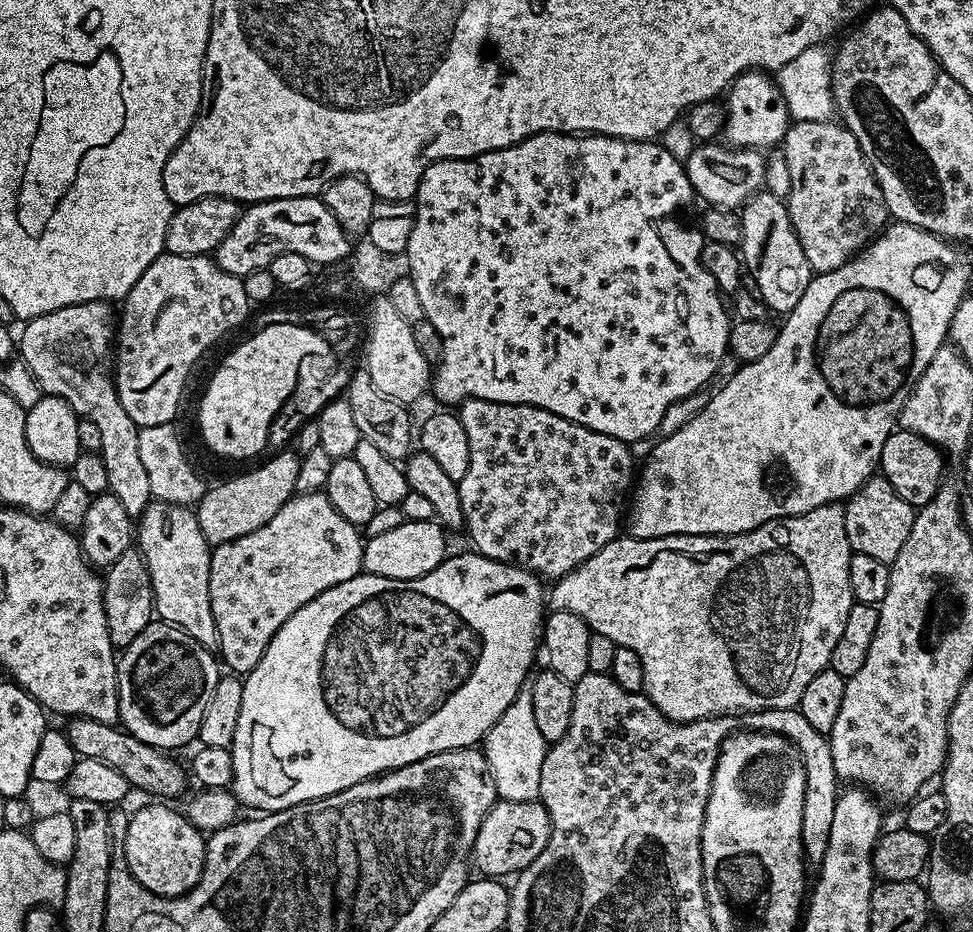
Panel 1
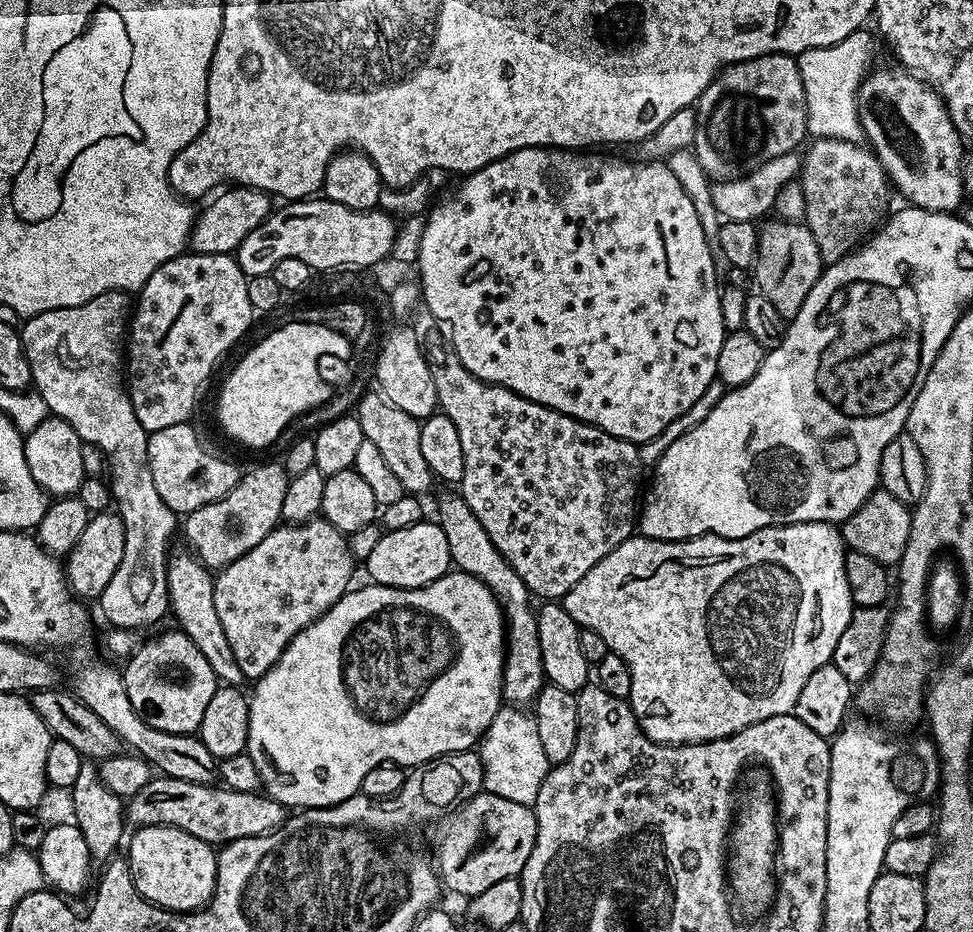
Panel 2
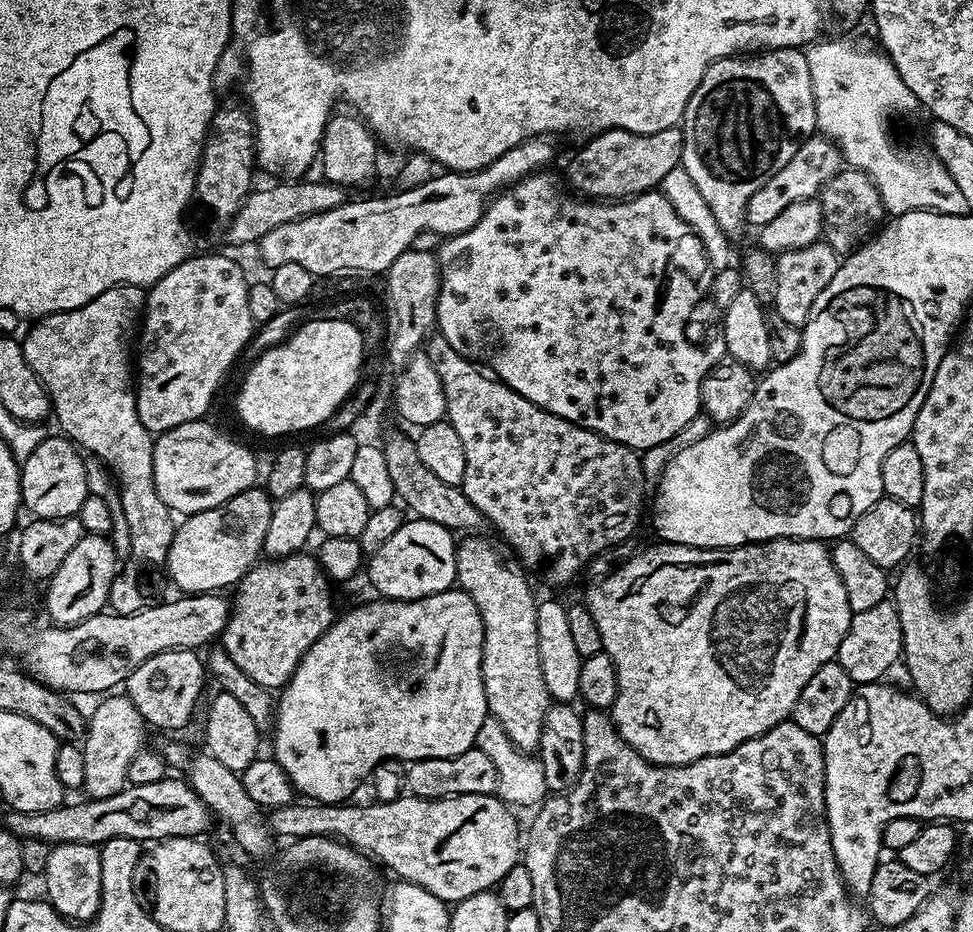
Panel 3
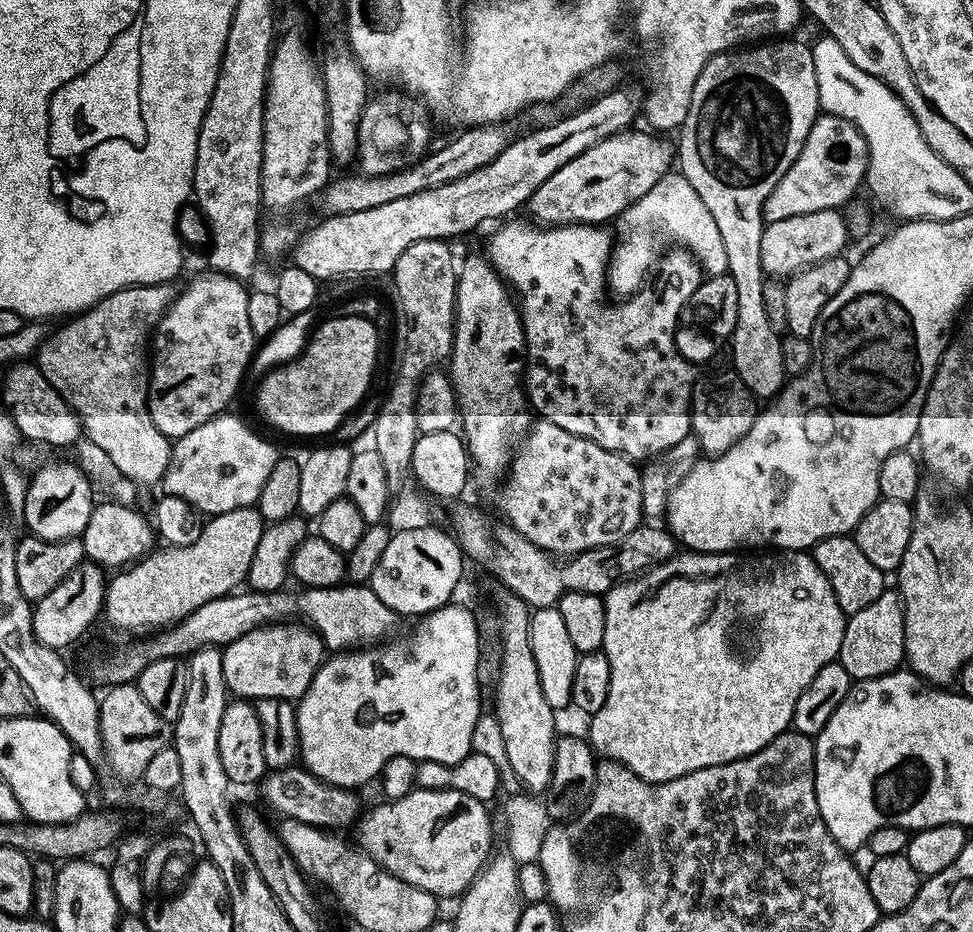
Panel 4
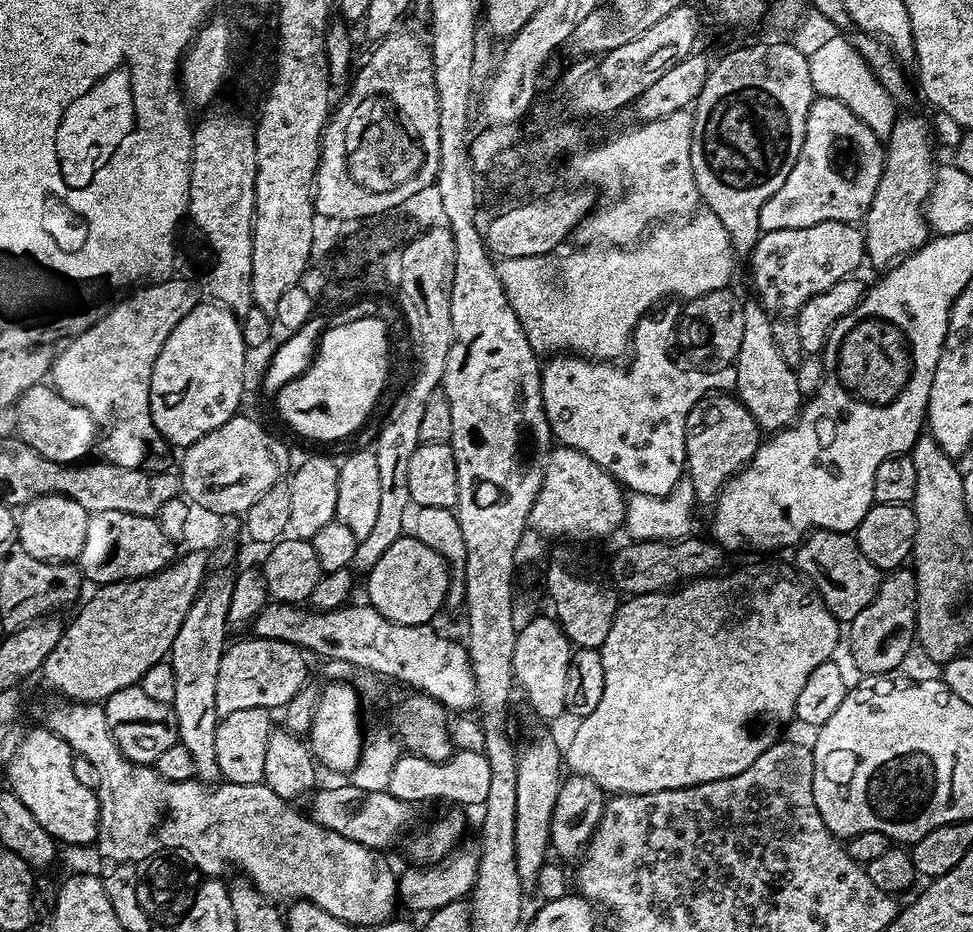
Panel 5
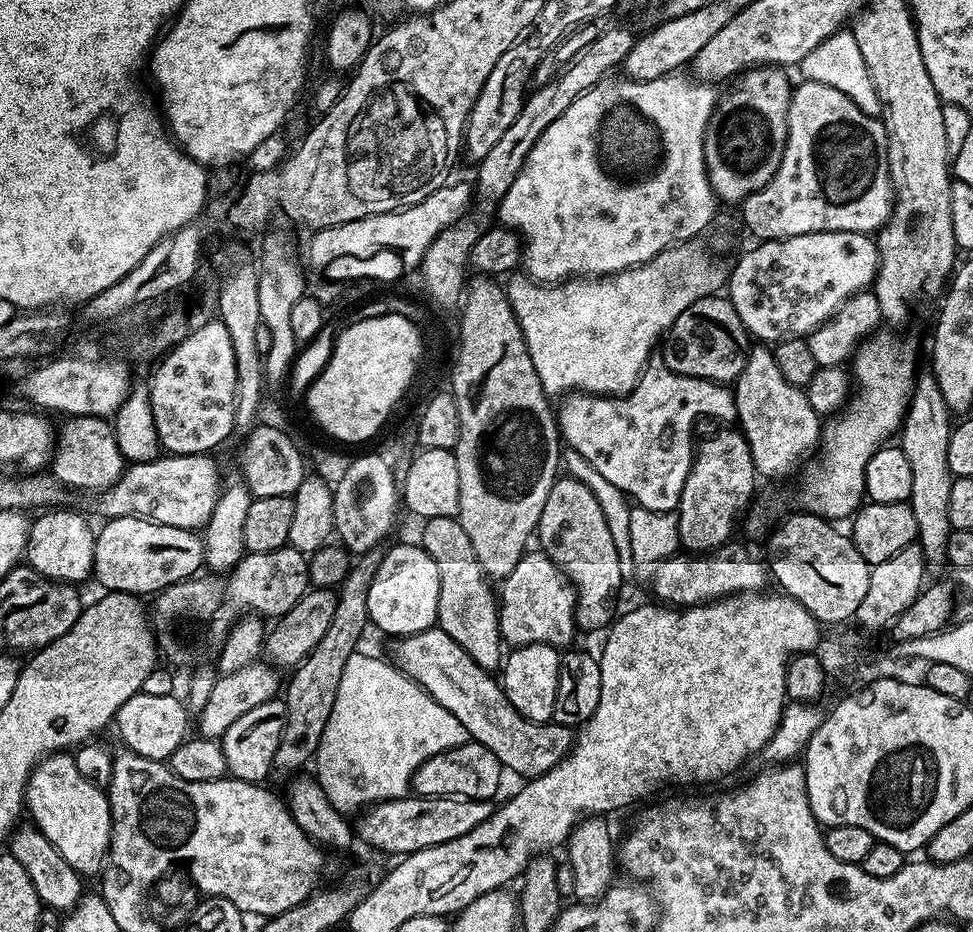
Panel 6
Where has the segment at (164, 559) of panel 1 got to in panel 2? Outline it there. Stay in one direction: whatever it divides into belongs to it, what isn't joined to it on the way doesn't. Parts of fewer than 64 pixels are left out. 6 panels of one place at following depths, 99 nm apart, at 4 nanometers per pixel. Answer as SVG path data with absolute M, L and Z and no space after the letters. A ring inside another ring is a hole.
M173 551L168 557L168 606L171 615L176 615L179 631L185 632L202 650L202 658L210 662L210 670L214 670L217 681L224 686L240 686L246 677L234 659L234 650L230 650L230 642L226 639L226 630L222 630L222 622L218 622L218 610L214 610L214 576L209 569L200 563L191 551Z

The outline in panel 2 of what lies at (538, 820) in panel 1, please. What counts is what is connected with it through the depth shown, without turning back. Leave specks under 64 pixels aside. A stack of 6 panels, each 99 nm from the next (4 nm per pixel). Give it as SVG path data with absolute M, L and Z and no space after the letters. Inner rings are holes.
M485 791L459 805L451 814L445 815L439 821L438 827L440 829L436 832L434 867L440 877L441 885L447 891L449 888L450 891L464 896L463 898L482 894L482 890L494 886L494 882L502 882L502 878L519 877L536 841L536 813L529 805L510 802L510 798L498 798Z

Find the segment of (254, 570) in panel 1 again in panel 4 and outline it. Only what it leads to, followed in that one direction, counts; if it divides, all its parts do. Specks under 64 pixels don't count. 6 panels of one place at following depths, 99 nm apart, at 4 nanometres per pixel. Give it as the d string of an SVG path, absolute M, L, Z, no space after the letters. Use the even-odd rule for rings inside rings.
M296 622L270 624L242 634L222 648L222 678L233 697L249 702L278 698L299 701L308 693L310 682L326 659L320 635Z

